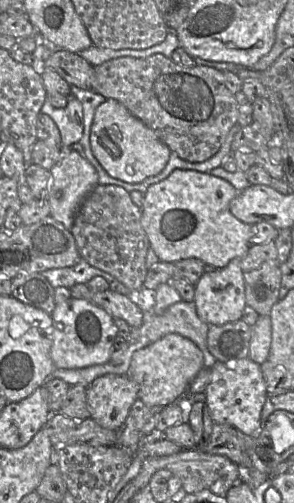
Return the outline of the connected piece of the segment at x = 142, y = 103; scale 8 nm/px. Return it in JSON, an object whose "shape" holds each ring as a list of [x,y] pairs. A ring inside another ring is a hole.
{"shape":[[[162,54],[145,58],[119,57],[95,66],[92,90],[120,102],[151,128],[171,152],[188,162],[204,162],[214,156],[238,119],[239,101],[226,87],[222,71],[201,65],[182,66]]]}

